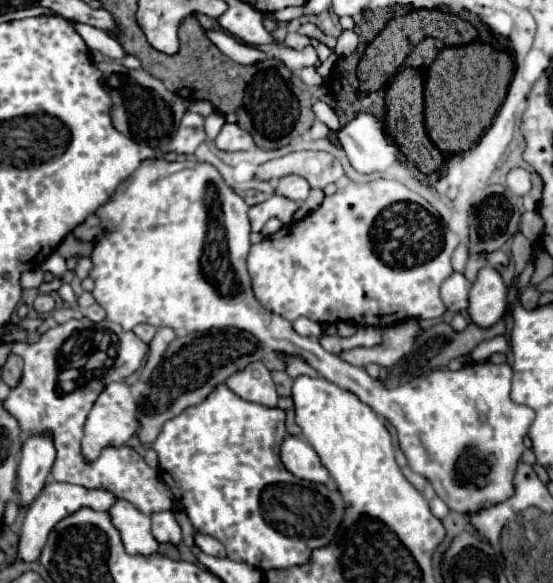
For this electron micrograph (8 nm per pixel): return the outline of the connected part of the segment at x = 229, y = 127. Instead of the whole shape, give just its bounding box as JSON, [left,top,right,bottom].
[214,123,254,151]

